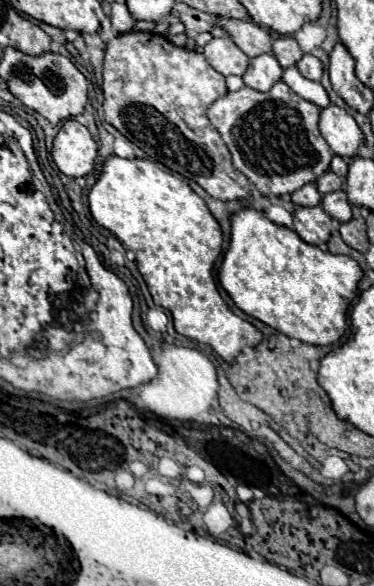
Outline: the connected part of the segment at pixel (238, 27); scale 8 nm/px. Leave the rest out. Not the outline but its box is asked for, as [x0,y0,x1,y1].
[212,17,272,57]

